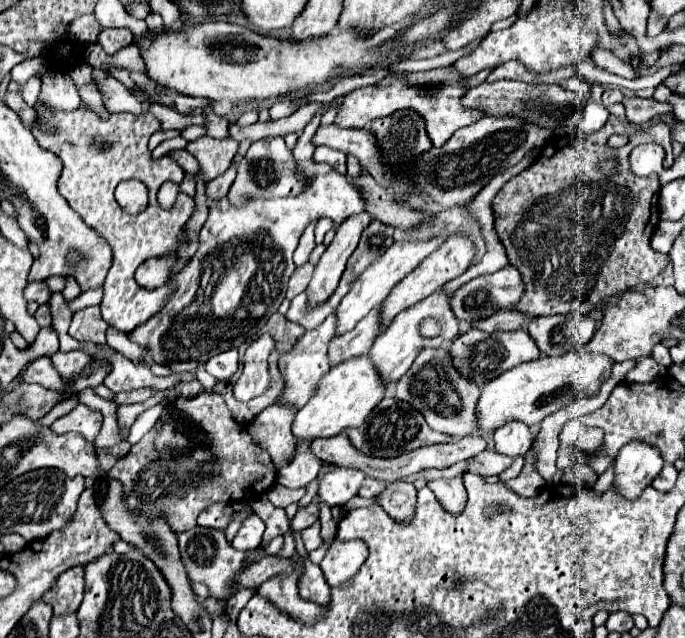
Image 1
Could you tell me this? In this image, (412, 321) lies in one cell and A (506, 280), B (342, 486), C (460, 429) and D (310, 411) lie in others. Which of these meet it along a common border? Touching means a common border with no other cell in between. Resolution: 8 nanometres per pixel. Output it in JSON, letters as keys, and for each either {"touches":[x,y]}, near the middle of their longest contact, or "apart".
{"A":{"touches":[454,313]},"B":"apart","C":{"touches":[417,355]},"D":{"touches":[377,372]}}

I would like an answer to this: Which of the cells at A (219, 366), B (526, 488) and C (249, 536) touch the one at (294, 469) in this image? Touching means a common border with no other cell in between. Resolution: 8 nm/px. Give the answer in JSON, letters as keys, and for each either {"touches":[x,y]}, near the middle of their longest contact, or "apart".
{"A":"apart","B":"apart","C":"apart"}

